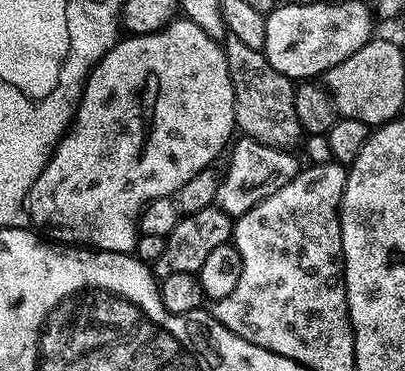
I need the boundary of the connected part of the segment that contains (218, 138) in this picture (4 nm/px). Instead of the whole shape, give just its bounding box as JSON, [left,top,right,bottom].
[26,17,236,255]

